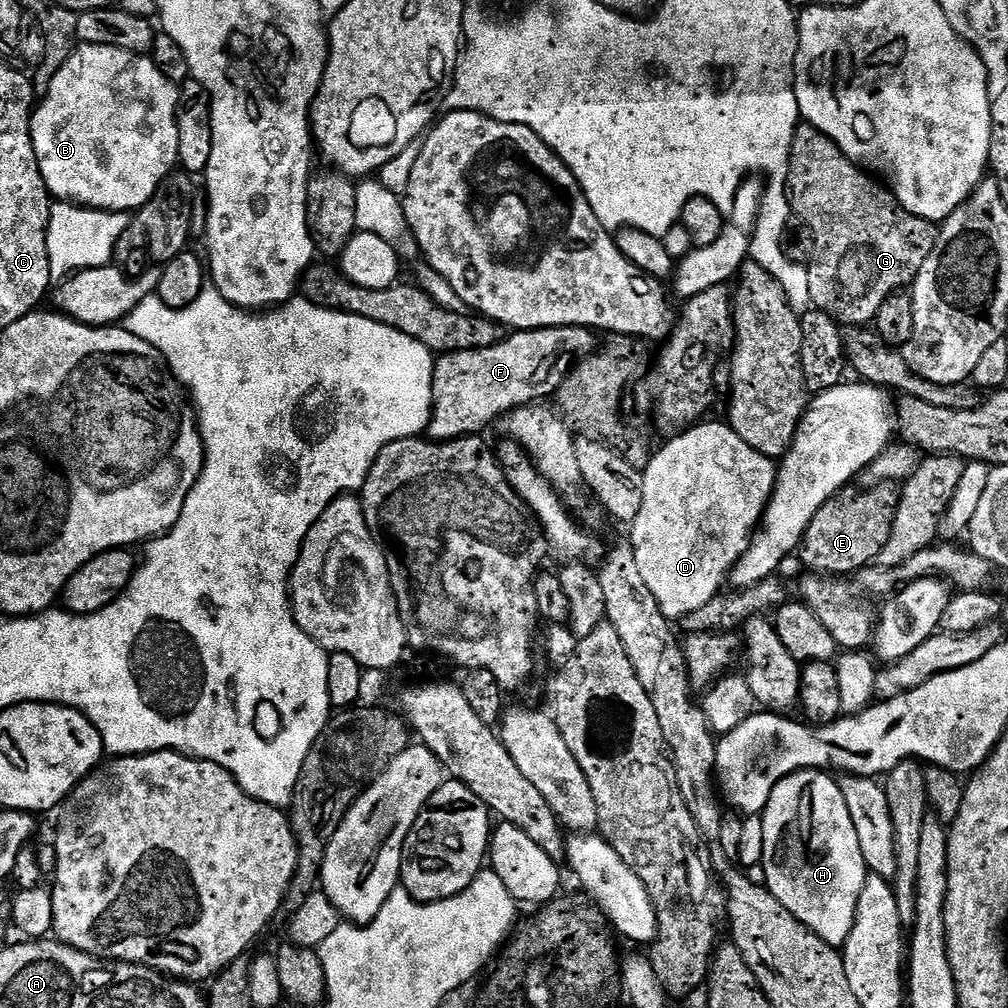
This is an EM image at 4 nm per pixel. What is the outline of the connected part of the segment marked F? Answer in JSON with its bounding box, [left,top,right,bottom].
[426,328,597,442]

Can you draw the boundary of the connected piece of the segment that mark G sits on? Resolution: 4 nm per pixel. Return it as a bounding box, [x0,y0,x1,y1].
[787,128,937,326]

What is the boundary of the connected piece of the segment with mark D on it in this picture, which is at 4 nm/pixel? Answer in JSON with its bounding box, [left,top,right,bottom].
[630,423,778,622]

